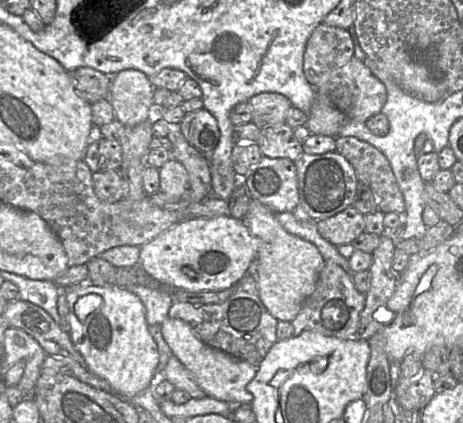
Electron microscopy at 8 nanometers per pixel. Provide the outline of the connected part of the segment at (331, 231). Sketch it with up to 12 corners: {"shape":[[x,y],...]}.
{"shape":[[350,206],[316,221],[334,246],[365,232],[365,216]]}

